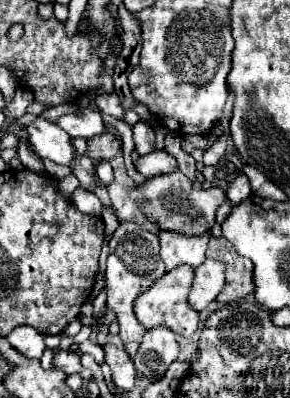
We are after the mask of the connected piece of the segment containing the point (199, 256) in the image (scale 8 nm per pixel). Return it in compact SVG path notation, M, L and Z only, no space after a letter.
M159 231L161 241L161 259L167 267L167 271L175 269L181 263L187 265L201 265L205 261L207 243L211 239L211 233L201 235L185 235L177 231Z

